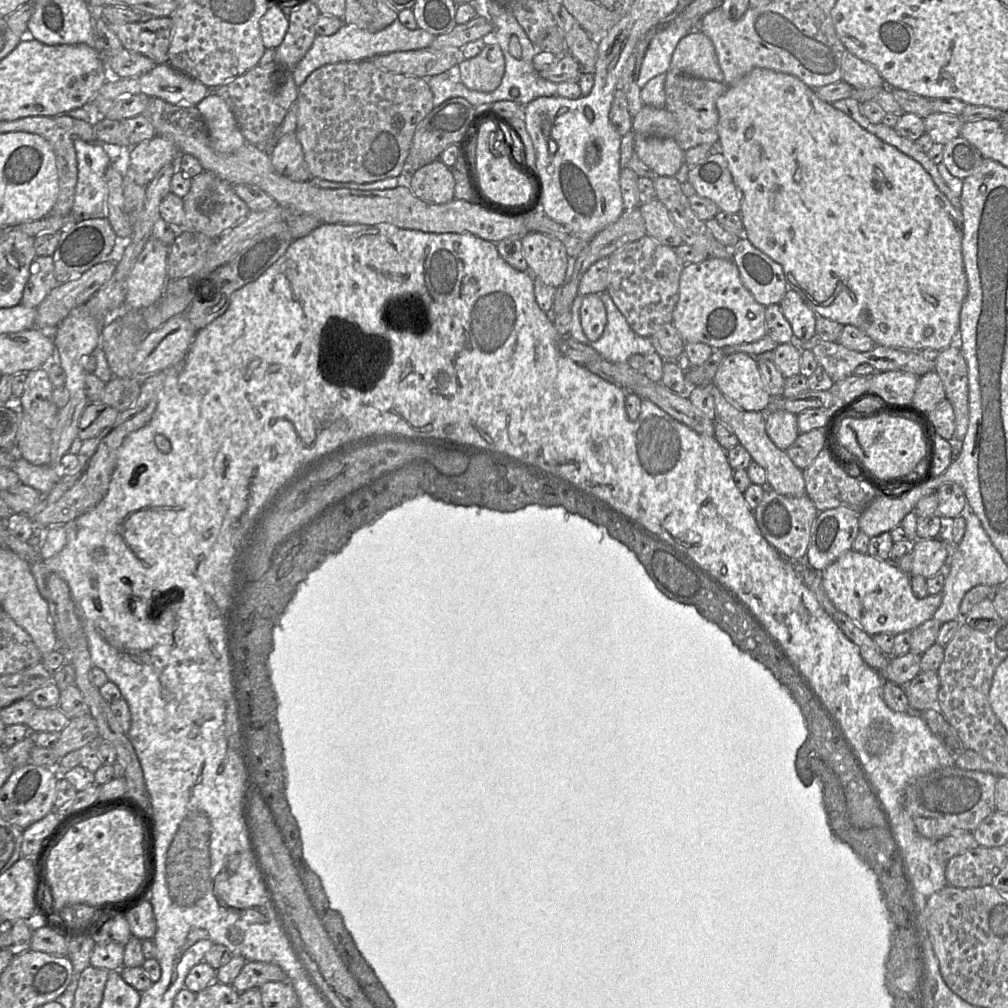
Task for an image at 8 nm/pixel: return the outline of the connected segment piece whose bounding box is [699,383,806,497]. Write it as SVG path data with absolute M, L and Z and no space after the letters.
M713 383L699 386L707 387L707 390L712 394L715 401L716 419L733 430L739 444L749 452L752 460L764 468L767 475L767 487L785 496L806 495L803 470L793 463L786 451L779 449L773 443L766 432L766 413L743 409L734 400L726 397Z

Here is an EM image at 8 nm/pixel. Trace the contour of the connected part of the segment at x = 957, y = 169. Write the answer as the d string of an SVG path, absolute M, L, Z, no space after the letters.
M959 136L944 145L942 161L954 177L963 180L978 170L983 156L977 147Z

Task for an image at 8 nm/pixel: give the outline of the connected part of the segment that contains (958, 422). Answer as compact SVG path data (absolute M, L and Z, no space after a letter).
M958 343L933 354L934 370L942 380L955 415L952 442L962 442L969 425L968 367Z

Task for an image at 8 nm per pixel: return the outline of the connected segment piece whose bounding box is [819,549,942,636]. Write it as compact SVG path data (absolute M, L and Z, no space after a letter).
M853 549L845 552L819 574L822 586L834 606L870 636L912 632L933 618L942 601L942 591L918 599L912 591L910 574L901 571L889 560L877 559Z

